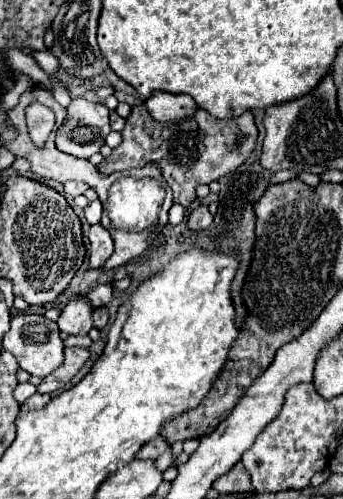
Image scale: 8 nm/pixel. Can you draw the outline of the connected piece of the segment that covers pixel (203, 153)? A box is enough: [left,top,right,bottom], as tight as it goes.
[99,105,257,209]

